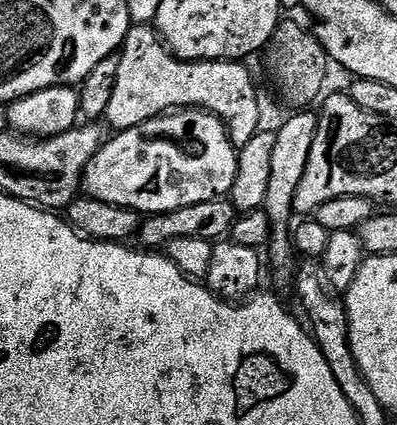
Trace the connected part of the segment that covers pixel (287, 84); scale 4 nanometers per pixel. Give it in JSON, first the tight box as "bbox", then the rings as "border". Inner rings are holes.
{"bbox":[265,19,329,109],"border":[[[295,19],[281,20],[269,39],[265,57],[269,75],[282,99],[293,107],[291,109],[305,109],[315,104],[325,81],[329,58],[320,41],[304,24]]]}

